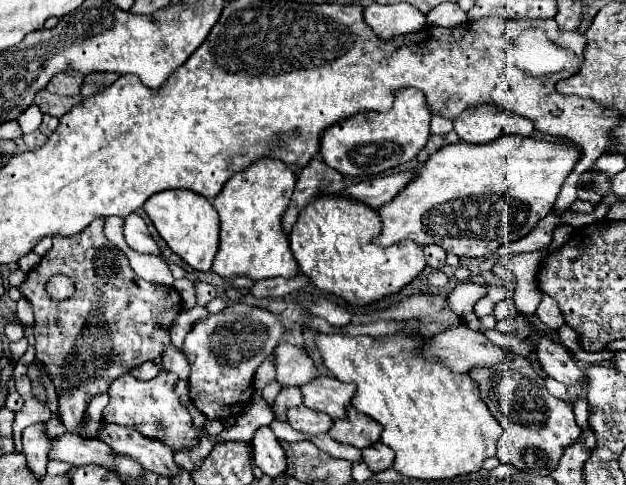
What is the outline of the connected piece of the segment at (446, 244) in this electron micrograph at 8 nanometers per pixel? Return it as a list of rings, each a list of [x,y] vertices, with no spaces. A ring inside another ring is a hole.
[[[504,135],[486,145],[468,145],[462,141],[446,145],[424,163],[412,183],[408,183],[388,205],[380,207],[382,233],[376,237],[376,243],[388,247],[410,239],[418,245],[436,243],[458,257],[488,257],[502,245],[526,237],[536,223],[552,211],[560,187],[574,171],[580,157],[582,153],[578,147],[518,135]]]

